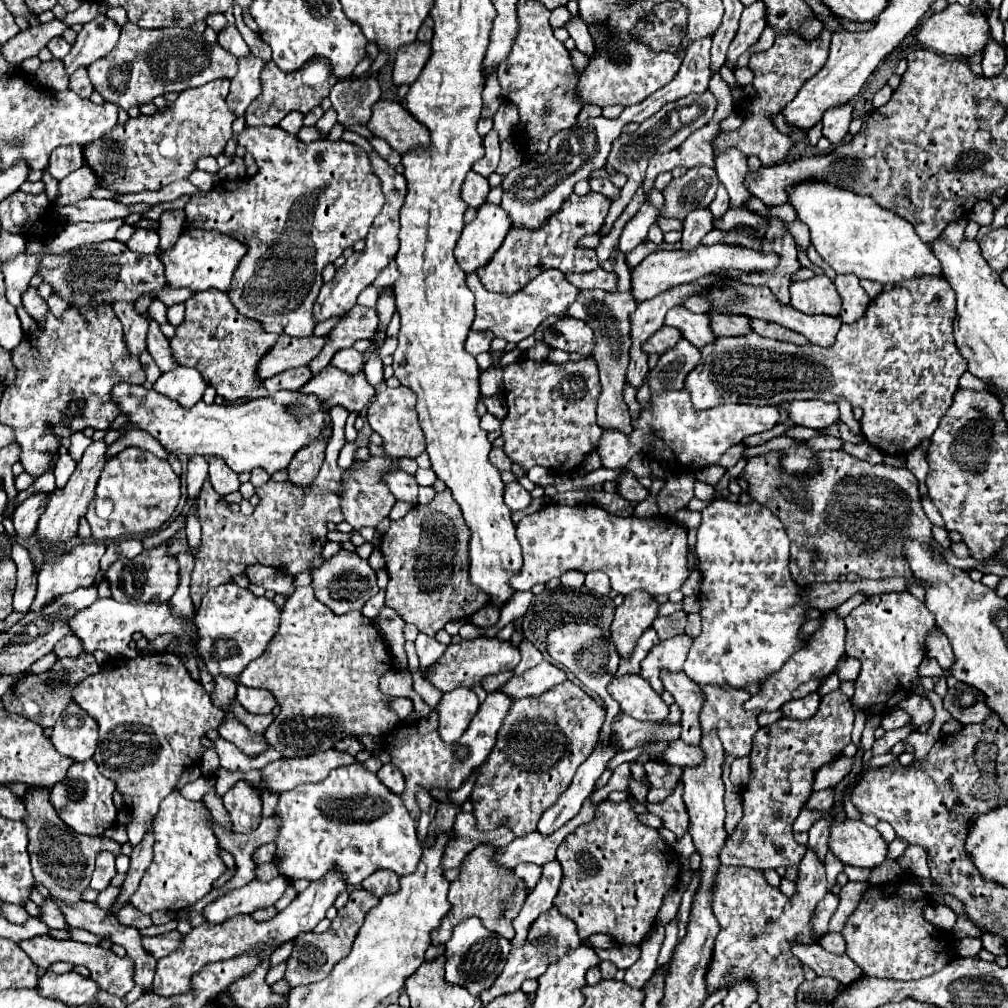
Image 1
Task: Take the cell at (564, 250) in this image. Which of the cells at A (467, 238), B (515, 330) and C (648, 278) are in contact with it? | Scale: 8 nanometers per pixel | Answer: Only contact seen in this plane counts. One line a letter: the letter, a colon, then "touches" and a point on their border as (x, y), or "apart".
A: touches (495, 252)
B: touches (522, 287)
C: apart

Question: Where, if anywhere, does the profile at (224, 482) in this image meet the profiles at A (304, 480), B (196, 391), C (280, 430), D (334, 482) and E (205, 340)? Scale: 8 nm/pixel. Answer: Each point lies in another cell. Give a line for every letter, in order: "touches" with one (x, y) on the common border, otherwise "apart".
A: apart
B: apart
C: touches (225, 463)
D: touches (214, 489)
E: apart

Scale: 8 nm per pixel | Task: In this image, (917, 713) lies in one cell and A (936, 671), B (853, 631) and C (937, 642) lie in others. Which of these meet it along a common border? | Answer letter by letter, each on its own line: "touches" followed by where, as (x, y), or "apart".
A: apart
B: touches (904, 699)
C: apart

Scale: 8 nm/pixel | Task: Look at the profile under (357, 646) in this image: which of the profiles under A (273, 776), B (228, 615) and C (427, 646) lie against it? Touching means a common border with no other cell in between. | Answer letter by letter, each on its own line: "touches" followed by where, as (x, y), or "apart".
A: touches (307, 755)
B: touches (247, 664)
C: apart

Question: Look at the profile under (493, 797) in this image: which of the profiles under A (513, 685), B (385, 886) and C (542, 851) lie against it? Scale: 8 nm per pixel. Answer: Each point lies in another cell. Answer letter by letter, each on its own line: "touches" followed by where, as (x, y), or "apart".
A: touches (541, 694)
B: apart
C: touches (527, 834)

